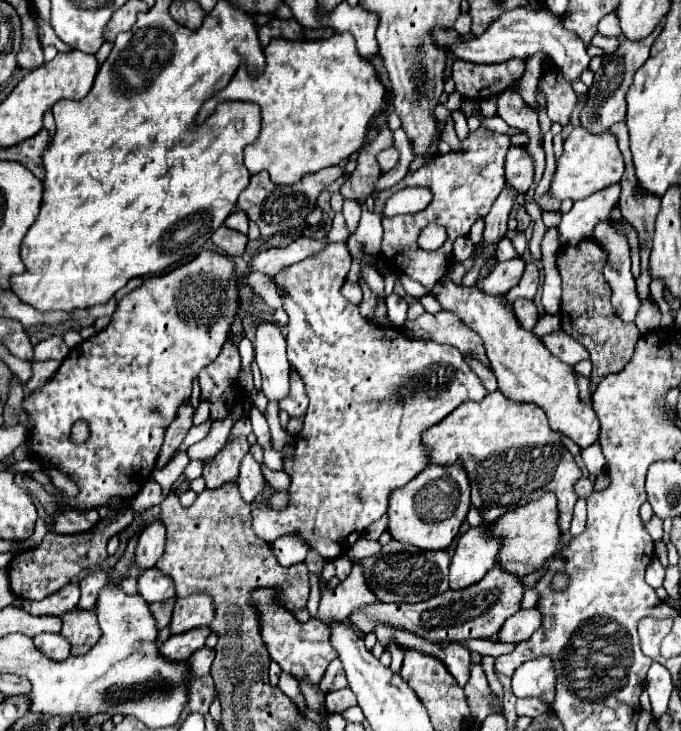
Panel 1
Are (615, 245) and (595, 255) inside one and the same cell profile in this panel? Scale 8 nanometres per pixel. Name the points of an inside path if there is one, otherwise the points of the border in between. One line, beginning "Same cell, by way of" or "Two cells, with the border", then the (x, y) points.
Two cells, with the border (592, 237), (608, 254), (604, 275), (612, 290), (610, 299), (612, 307), (616, 315), (624, 323), (634, 323)

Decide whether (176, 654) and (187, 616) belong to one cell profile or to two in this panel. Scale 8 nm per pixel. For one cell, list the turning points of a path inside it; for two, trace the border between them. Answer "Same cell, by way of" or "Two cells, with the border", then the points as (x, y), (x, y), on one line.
Two cells, with the border (172, 635), (182, 634), (183, 632), (187, 632), (187, 630), (192, 630), (198, 627), (210, 625)

